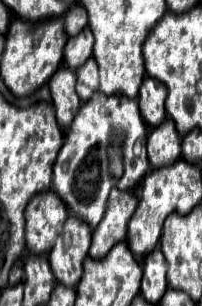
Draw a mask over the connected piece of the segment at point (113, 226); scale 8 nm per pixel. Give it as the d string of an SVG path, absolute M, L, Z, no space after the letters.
M112 191L112 199L108 205L108 211L102 219L102 223L92 233L92 247L90 257L102 259L108 255L108 251L124 241L126 237L126 225L130 217L136 211L136 195L132 191Z

